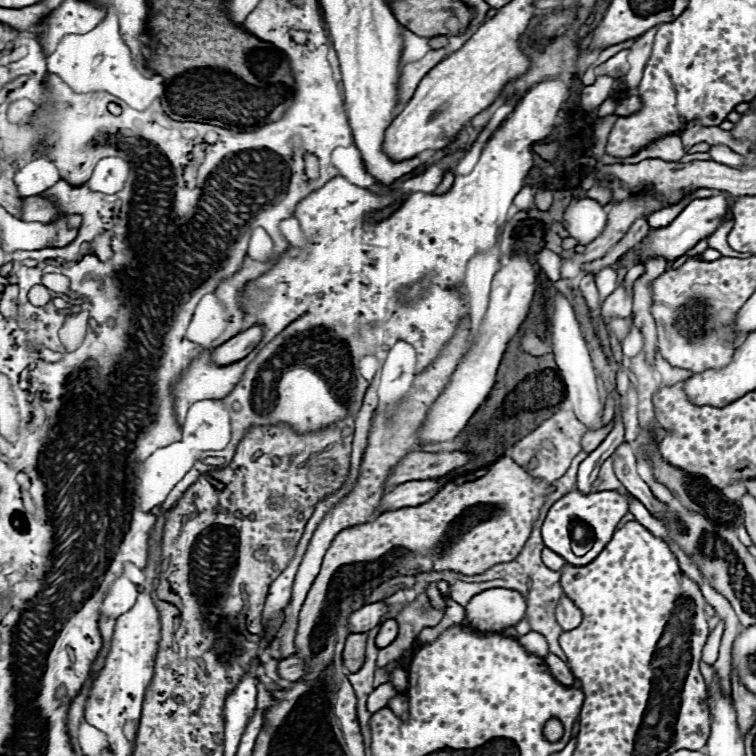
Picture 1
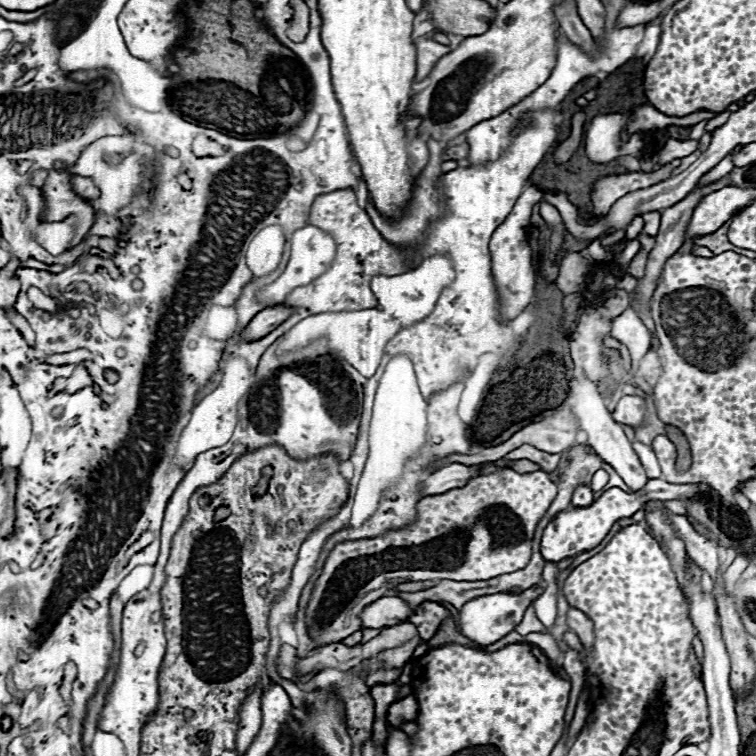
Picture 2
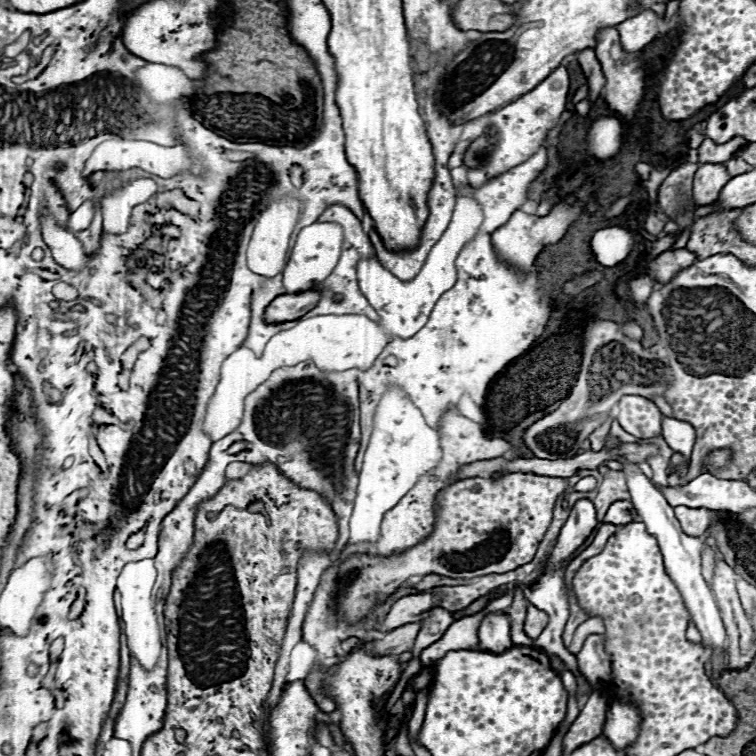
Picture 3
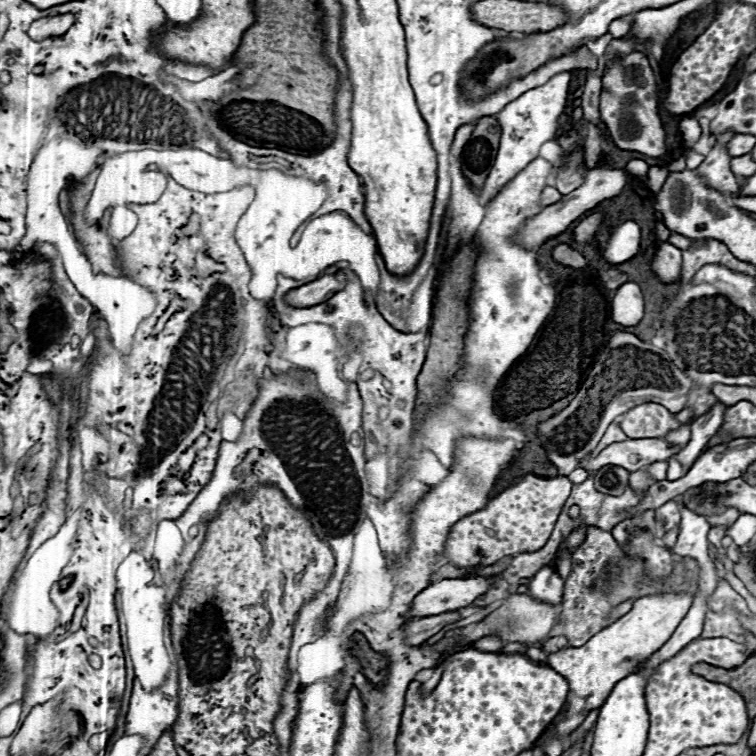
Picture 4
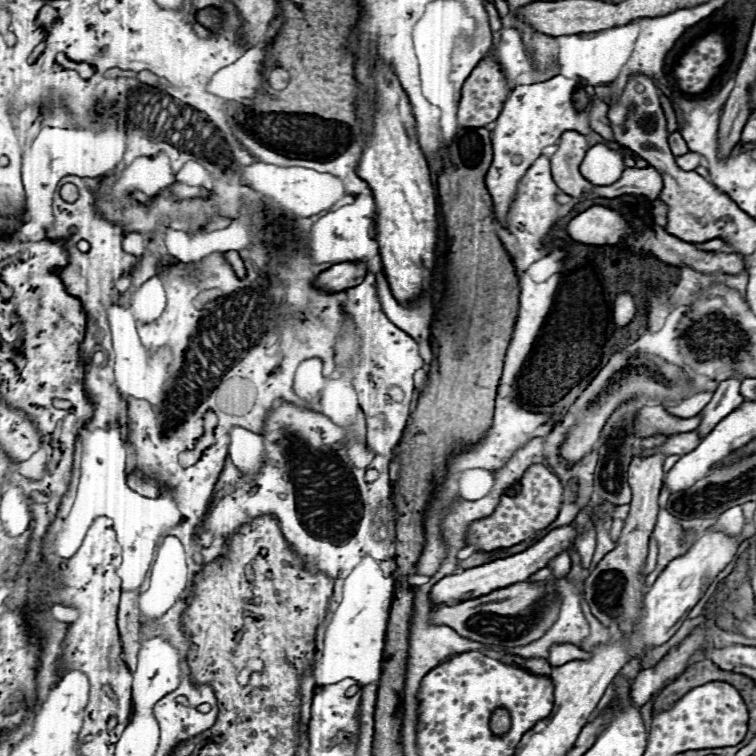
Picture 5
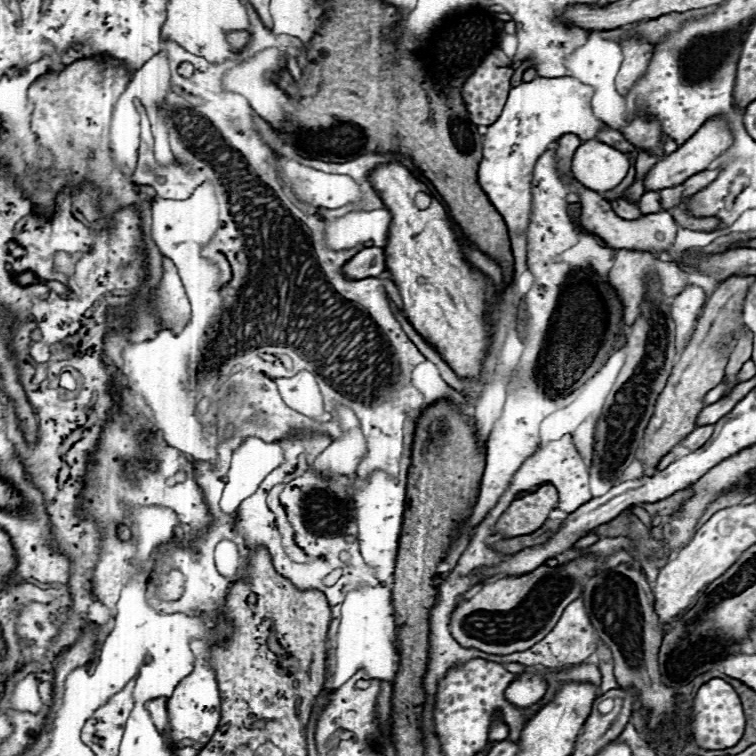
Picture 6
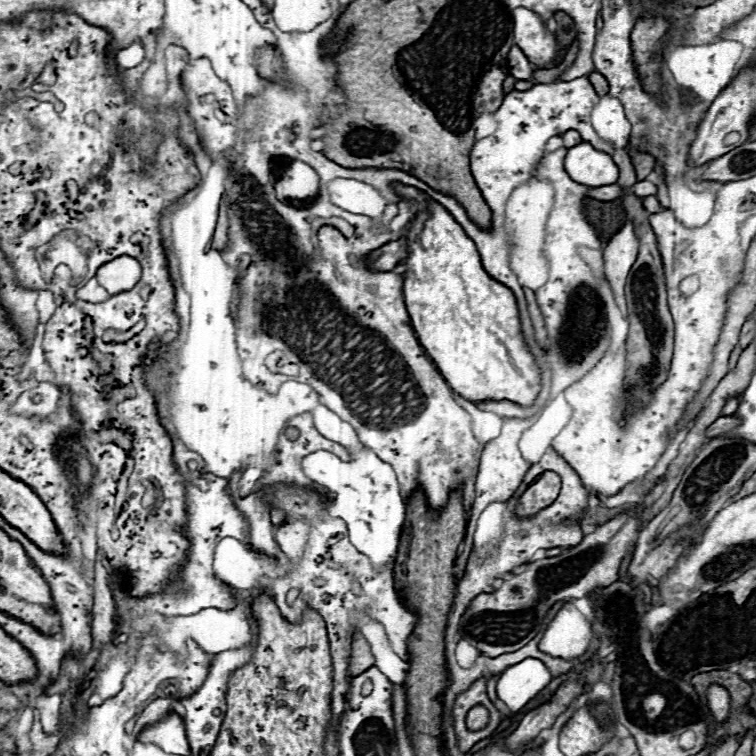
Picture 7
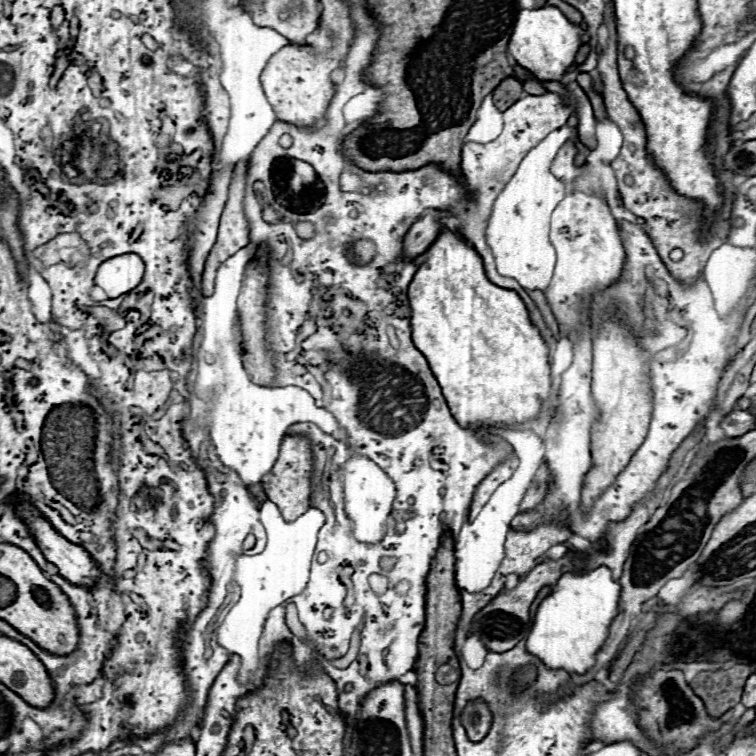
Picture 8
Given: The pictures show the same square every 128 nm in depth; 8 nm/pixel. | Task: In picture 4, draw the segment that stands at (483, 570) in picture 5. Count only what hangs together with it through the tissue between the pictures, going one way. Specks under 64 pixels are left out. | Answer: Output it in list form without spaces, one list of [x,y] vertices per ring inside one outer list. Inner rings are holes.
[[[452,578],[430,584],[410,604],[410,618],[426,618],[426,614],[442,614],[442,610],[458,610],[470,606],[490,588],[492,578]]]

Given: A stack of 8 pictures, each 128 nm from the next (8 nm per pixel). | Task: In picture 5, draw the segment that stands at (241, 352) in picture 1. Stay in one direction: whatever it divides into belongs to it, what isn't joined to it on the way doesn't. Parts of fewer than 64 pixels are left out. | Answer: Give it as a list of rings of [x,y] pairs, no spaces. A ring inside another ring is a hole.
[[[342,262],[342,264],[334,264],[328,270],[324,270],[314,282],[312,286],[318,290],[326,290],[326,292],[334,292],[334,290],[348,290],[358,286],[364,280],[366,274],[366,266],[364,264],[356,264],[356,262]]]

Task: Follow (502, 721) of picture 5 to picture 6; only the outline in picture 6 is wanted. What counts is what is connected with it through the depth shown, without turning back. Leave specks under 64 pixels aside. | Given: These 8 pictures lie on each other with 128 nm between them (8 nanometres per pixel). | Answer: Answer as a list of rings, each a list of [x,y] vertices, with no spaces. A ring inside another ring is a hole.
[[[499,712],[494,716],[494,720],[489,732],[490,741],[502,741],[508,738],[509,726],[502,722]]]

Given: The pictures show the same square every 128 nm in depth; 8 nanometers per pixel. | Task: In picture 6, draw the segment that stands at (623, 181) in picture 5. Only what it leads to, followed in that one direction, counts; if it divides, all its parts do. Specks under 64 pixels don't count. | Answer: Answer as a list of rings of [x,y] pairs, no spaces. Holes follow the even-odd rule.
[[[722,118],[708,120],[686,144],[682,144],[676,152],[672,152],[670,156],[658,160],[650,168],[650,172],[644,178],[644,188],[652,190],[652,192],[658,192],[658,190],[662,190],[666,186],[678,186],[678,184],[682,184],[686,178],[690,178],[690,174],[698,174],[698,172],[706,170],[706,166],[714,158],[718,158],[730,144],[732,144],[732,138],[730,138],[730,130],[728,130],[726,122]]]

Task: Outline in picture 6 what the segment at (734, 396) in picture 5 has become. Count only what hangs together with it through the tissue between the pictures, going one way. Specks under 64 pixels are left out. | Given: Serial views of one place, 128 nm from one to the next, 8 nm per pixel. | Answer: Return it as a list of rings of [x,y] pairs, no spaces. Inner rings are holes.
[[[742,334],[742,338],[738,340],[738,346],[734,348],[734,352],[732,352],[730,358],[728,358],[726,376],[724,376],[724,382],[728,384],[728,388],[726,388],[724,396],[730,394],[730,390],[738,384],[738,378],[736,378],[736,376],[738,376],[742,364],[744,364],[746,360],[750,360],[750,356],[752,356],[752,338],[750,338],[750,334]]]

